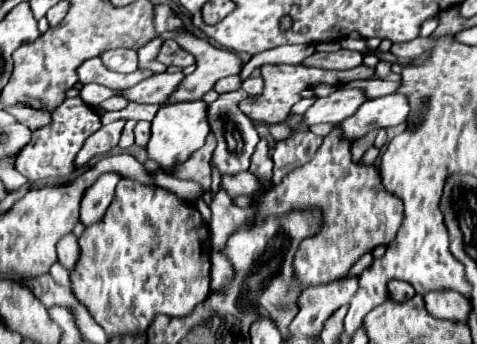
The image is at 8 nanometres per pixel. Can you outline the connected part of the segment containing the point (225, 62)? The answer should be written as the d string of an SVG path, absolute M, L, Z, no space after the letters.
M167 31L160 36L163 40L177 40L181 48L185 48L195 58L199 58L197 70L181 82L181 86L171 94L169 102L177 102L177 100L187 102L187 100L203 98L203 94L207 94L217 80L239 74L243 68L243 60L235 52L215 48L207 40L195 38L193 34Z

